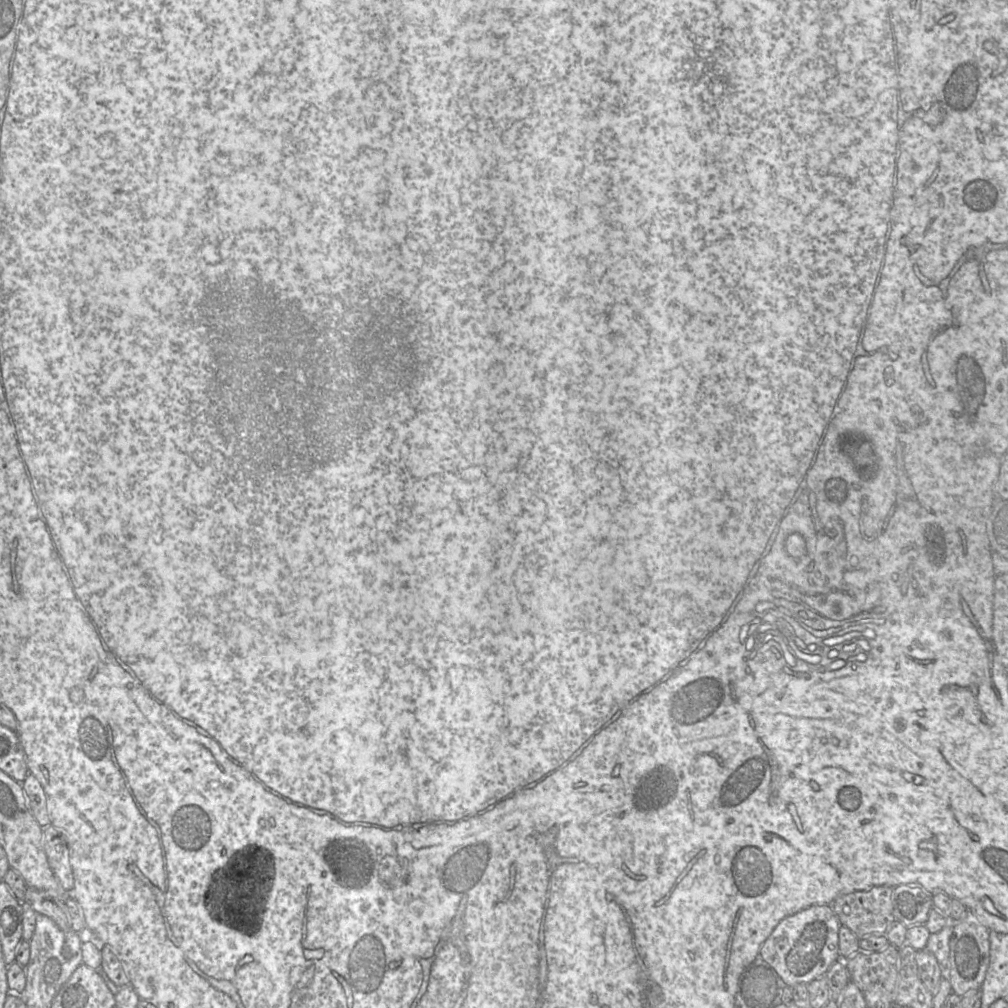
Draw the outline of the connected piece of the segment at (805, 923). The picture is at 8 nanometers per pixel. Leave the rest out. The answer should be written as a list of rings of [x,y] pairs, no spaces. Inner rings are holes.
[[[812,905],[788,915],[774,927],[759,950],[761,957],[790,987],[823,977],[839,954],[841,923],[831,905]]]

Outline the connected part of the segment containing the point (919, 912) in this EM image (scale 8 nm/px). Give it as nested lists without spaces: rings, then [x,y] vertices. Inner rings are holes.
[[[901,884],[893,887],[896,922],[904,926],[924,925],[933,908],[932,894],[919,885]]]

